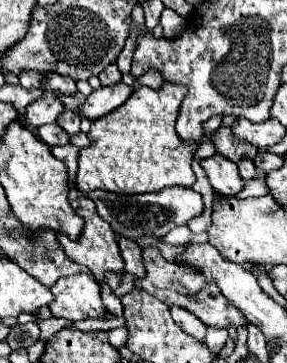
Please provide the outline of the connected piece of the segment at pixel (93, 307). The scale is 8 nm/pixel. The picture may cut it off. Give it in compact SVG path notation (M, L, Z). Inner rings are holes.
M71 275L59 279L53 287L53 301L49 303L51 315L81 321L89 317L105 317L105 307L101 303L101 287L93 275Z

